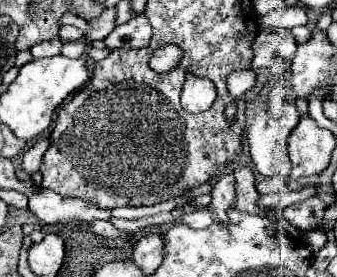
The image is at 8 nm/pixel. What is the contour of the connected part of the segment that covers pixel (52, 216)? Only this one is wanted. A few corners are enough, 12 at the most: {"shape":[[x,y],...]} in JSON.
{"shape":[[50,189],[28,193],[28,209],[44,223],[110,219],[82,199]]}

